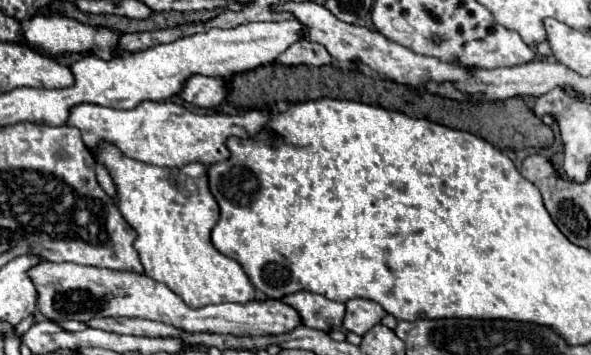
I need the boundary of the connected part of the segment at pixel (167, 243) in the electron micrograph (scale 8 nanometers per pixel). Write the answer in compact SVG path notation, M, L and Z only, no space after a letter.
M110 142L98 144L96 160L108 168L116 184L116 206L138 234L134 248L140 254L146 276L164 282L192 308L220 302L250 302L256 298L256 288L242 266L220 254L210 240L220 208L208 190L208 170L204 164L186 164L182 168L152 166L124 156Z

